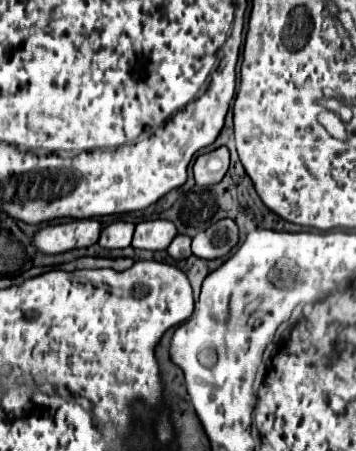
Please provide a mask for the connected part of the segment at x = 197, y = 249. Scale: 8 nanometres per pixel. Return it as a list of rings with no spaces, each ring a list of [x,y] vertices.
[[[221,219],[211,227],[207,227],[205,231],[199,231],[193,237],[191,249],[193,255],[201,259],[219,259],[225,257],[237,245],[237,241],[239,241],[239,233],[235,221]]]

